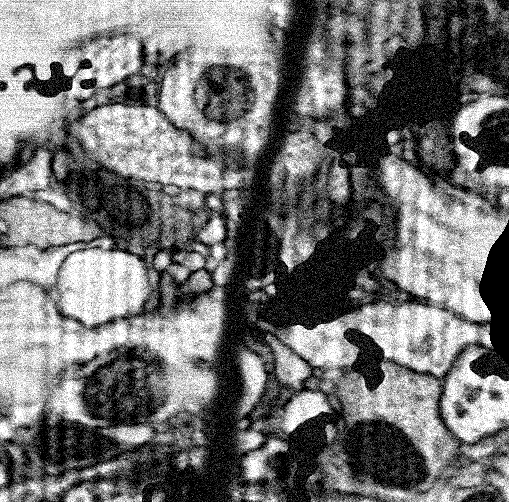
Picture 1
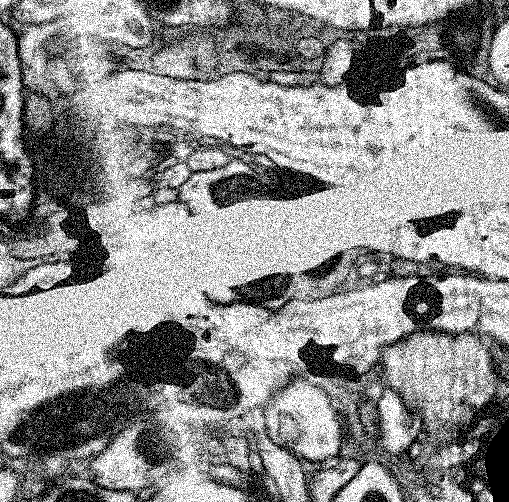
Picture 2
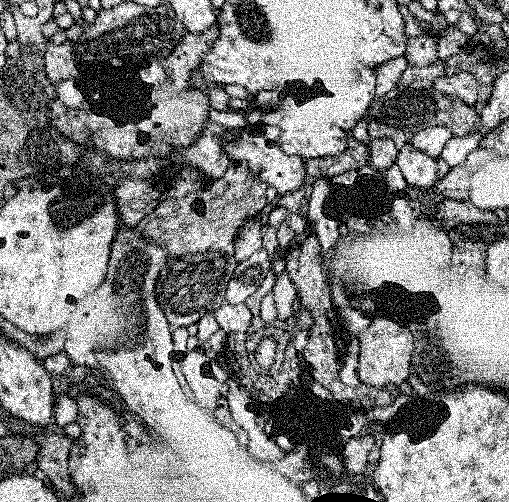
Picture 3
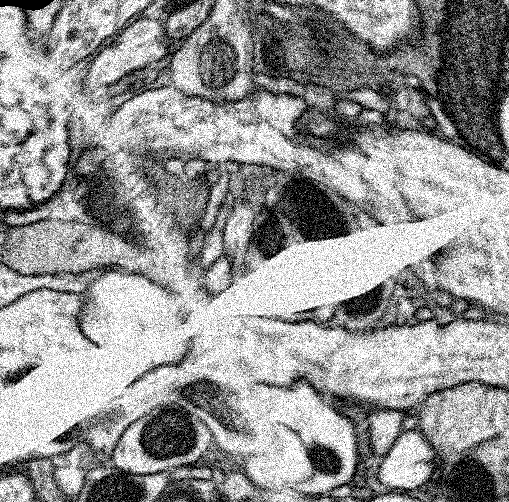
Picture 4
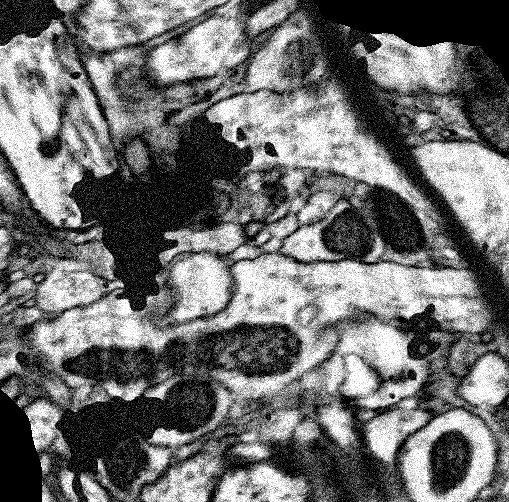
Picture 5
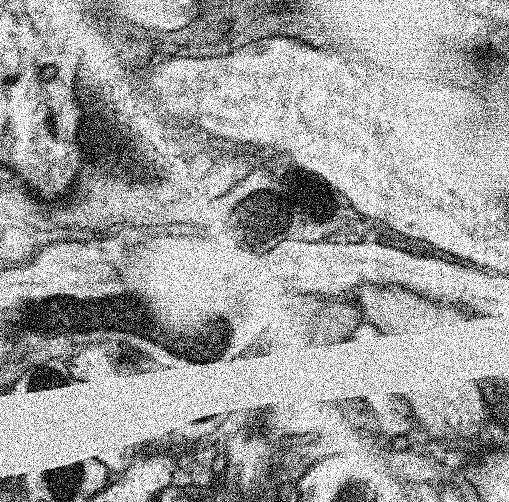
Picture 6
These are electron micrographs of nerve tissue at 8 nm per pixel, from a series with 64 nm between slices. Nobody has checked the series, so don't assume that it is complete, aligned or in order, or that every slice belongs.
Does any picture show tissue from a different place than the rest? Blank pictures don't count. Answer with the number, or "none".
3

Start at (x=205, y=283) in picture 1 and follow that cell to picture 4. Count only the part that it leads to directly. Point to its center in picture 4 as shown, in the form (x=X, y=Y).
(x=221, y=277)

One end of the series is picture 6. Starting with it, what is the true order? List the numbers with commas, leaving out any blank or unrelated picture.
6, 2, 5, 4, 1

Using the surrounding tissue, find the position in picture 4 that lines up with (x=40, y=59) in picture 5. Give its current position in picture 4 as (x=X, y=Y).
(x=27, y=102)

